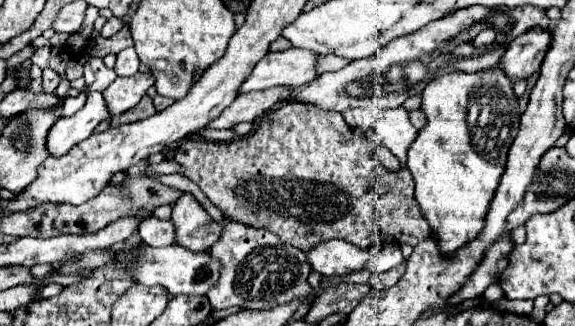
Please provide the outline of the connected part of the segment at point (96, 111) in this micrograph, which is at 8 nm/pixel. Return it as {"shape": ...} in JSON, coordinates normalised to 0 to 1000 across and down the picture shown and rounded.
{"shape":[[[174,279],[153,285],[150,322],[125,359],[108,359],[94,390],[87,396],[80,451],[87,451],[90,475],[111,475],[118,469],[132,439],[146,433],[160,414],[160,402],[177,377],[195,365],[181,291]]]}

